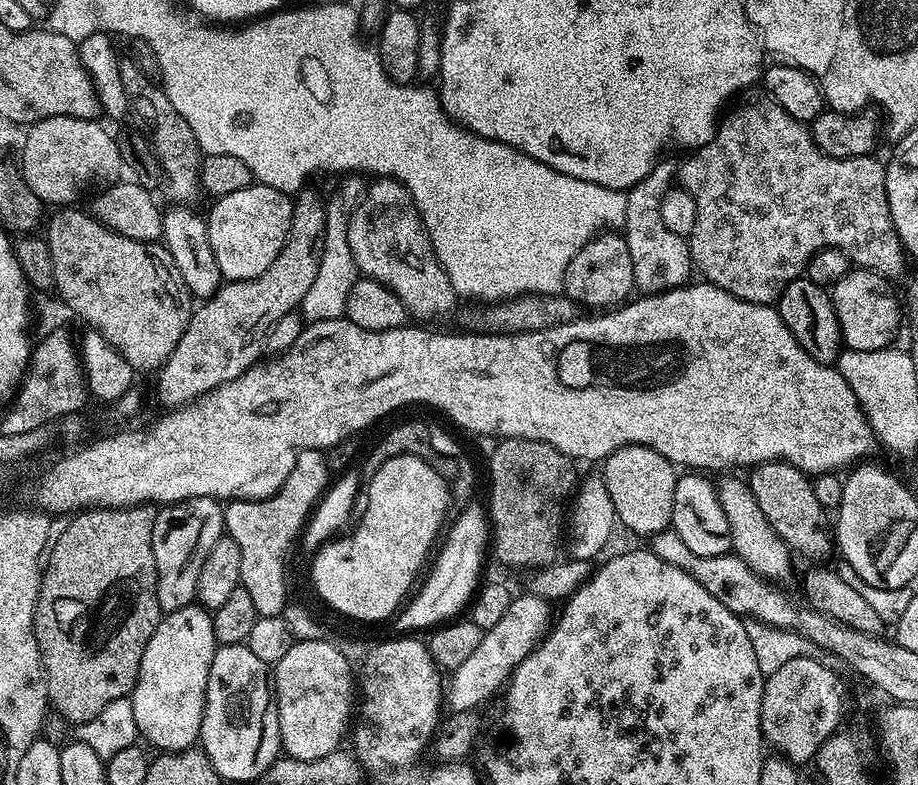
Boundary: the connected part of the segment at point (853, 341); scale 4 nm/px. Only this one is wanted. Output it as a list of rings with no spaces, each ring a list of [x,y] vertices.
[[[856,266],[830,288],[845,349],[873,352],[893,343],[891,340],[895,338],[896,331],[902,328],[902,304],[896,301],[896,292],[888,284],[891,284],[889,277]]]

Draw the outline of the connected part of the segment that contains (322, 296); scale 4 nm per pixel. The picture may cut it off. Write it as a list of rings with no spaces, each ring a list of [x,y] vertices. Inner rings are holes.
[[[348,174],[336,188],[332,197],[327,197],[324,213],[326,214],[326,230],[322,242],[322,262],[318,262],[318,275],[306,290],[306,298],[302,298],[298,312],[305,321],[339,320],[344,316],[344,306],[354,282],[358,278],[358,271],[351,254],[350,244],[347,242],[347,228],[351,216],[361,204],[366,192],[366,180],[360,174]]]

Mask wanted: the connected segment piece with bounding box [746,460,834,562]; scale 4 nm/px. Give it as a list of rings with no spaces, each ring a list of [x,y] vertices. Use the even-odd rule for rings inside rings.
[[[772,460],[769,464],[757,464],[747,473],[746,483],[758,502],[758,510],[766,514],[770,526],[784,539],[795,553],[813,556],[820,562],[823,556],[834,552],[834,536],[830,531],[829,513],[814,498],[812,480],[799,468],[785,464],[783,460]]]

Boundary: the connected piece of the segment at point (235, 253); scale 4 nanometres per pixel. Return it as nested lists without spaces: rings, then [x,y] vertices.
[[[255,182],[213,203],[216,205],[206,212],[208,233],[214,258],[218,258],[218,270],[225,281],[258,278],[278,258],[290,230],[293,203],[289,193]]]

